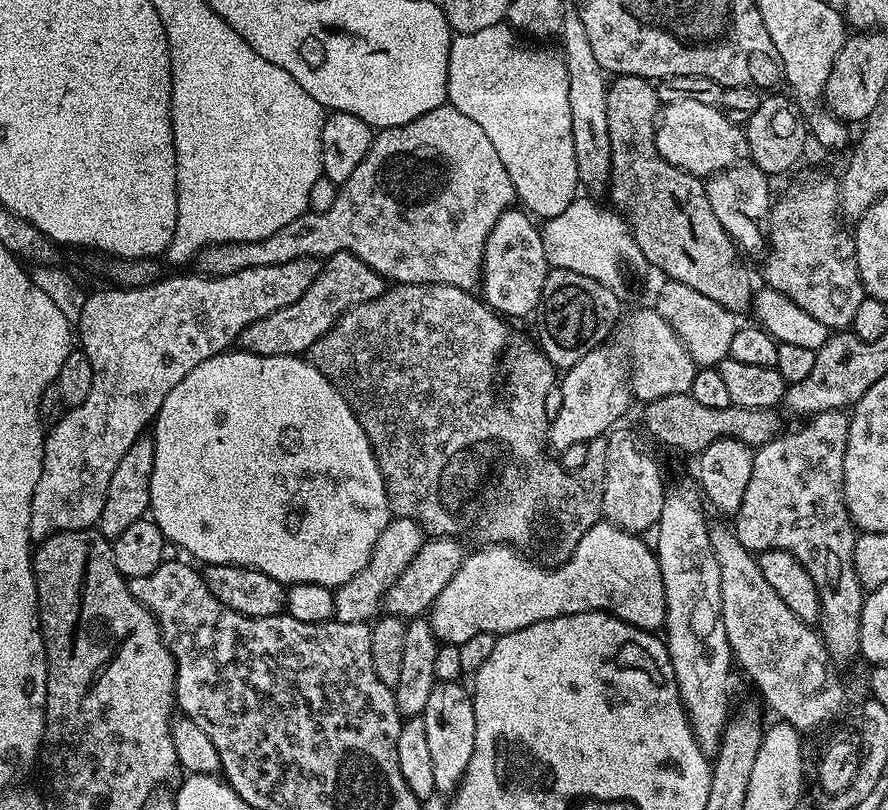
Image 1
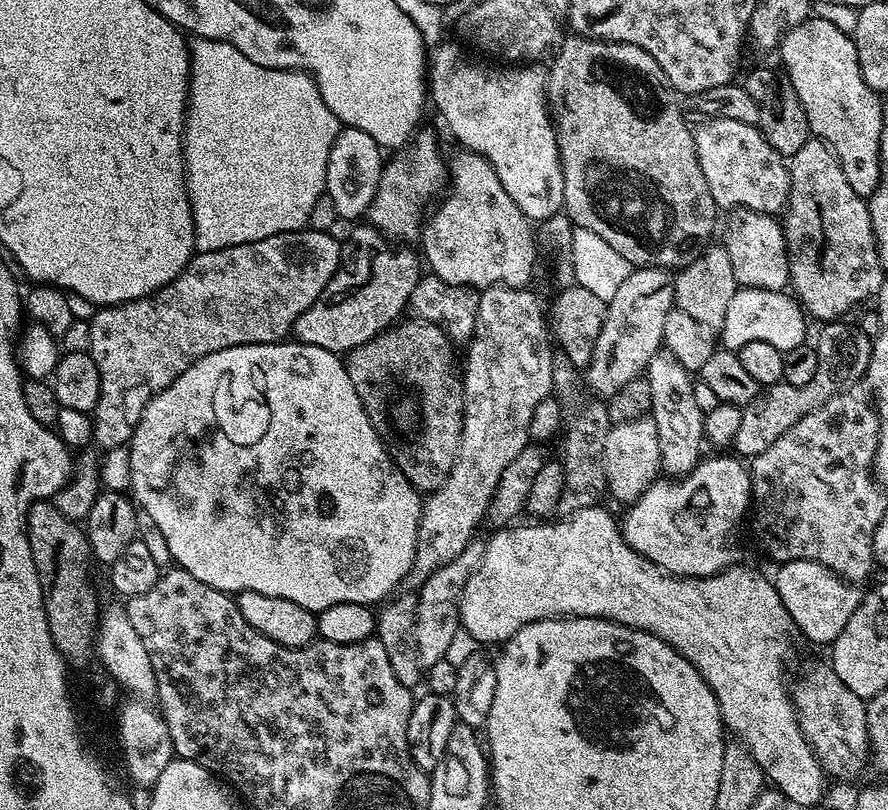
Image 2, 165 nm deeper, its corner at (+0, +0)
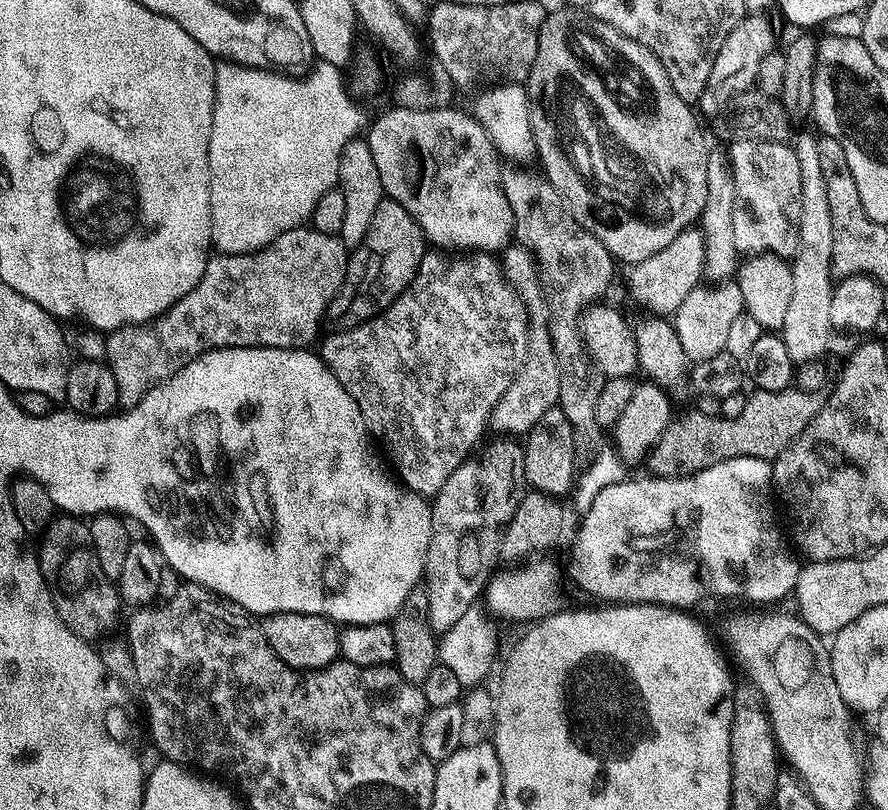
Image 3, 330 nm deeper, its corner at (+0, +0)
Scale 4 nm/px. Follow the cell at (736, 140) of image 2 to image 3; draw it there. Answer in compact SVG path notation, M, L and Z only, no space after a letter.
M737 139L735 143L730 148L730 159L736 191L734 246L737 253L795 256L800 245L802 214L802 170L798 170L795 147L757 140Z

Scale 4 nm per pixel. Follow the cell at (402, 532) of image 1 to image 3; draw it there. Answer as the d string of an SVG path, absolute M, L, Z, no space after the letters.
M512 242L503 249L502 267L505 276L511 281L524 299L528 307L529 334L528 334L528 356L524 359L524 365L514 378L514 382L502 394L502 398L496 407L493 416L494 424L504 430L510 430L512 434L527 434L535 423L542 418L546 410L560 403L560 367L558 358L554 354L554 342L552 334L548 329L550 322L550 310L544 297L544 286L536 257L529 249L519 242Z

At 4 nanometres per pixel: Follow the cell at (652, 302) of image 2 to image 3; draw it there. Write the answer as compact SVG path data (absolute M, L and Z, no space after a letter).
M699 227L684 228L670 246L658 250L658 254L650 254L646 262L635 265L631 269L632 284L636 292L649 304L651 311L657 316L671 317L686 302L686 294L694 290L701 283L700 276L705 275L704 259L706 246L704 233Z

